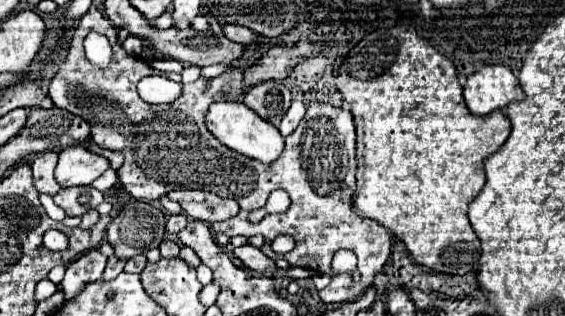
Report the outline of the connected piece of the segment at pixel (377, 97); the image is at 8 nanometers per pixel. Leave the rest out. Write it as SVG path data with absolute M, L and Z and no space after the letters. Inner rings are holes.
M406 27L376 29L354 45L338 69L336 87L354 115L358 135L356 213L390 229L406 245L414 261L432 271L452 275L474 271L480 257L480 239L470 233L466 207L484 187L484 159L496 153L510 135L506 111L494 111L484 117L472 115L462 97L452 61L418 37L416 29Z

